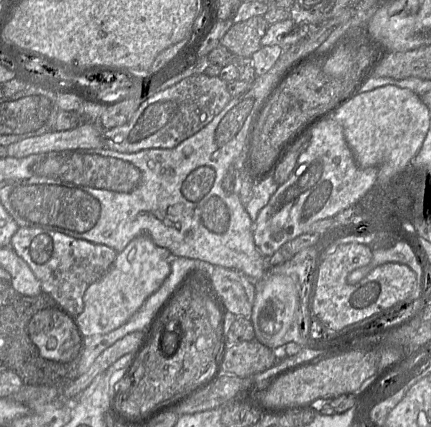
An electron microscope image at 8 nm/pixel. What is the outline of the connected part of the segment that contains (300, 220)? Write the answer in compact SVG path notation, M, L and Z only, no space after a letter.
M333 117L316 124L309 134L309 145L299 155L290 176L278 186L253 222L254 243L266 258L286 242L311 232L316 221L333 217L356 204L358 208L376 194L376 168L357 164L341 125Z

